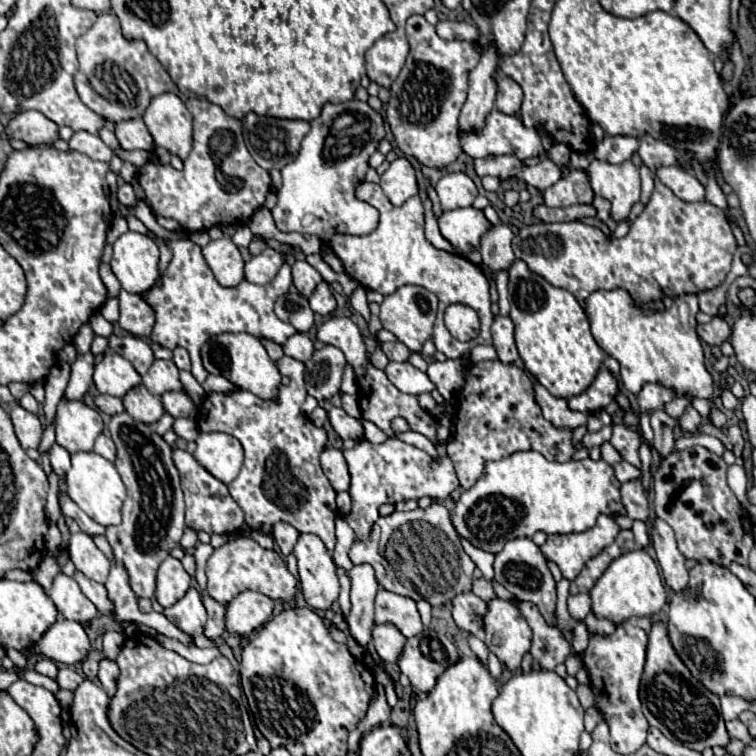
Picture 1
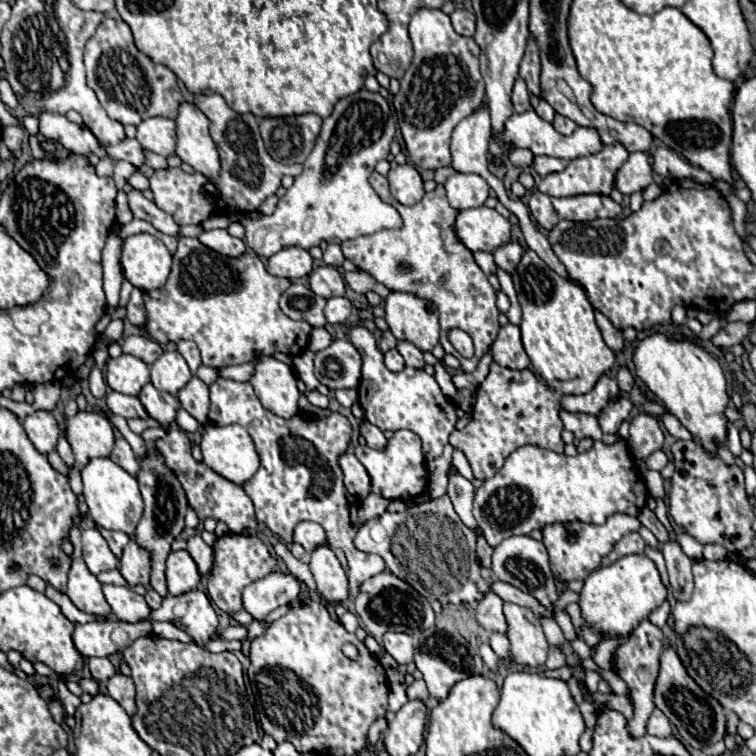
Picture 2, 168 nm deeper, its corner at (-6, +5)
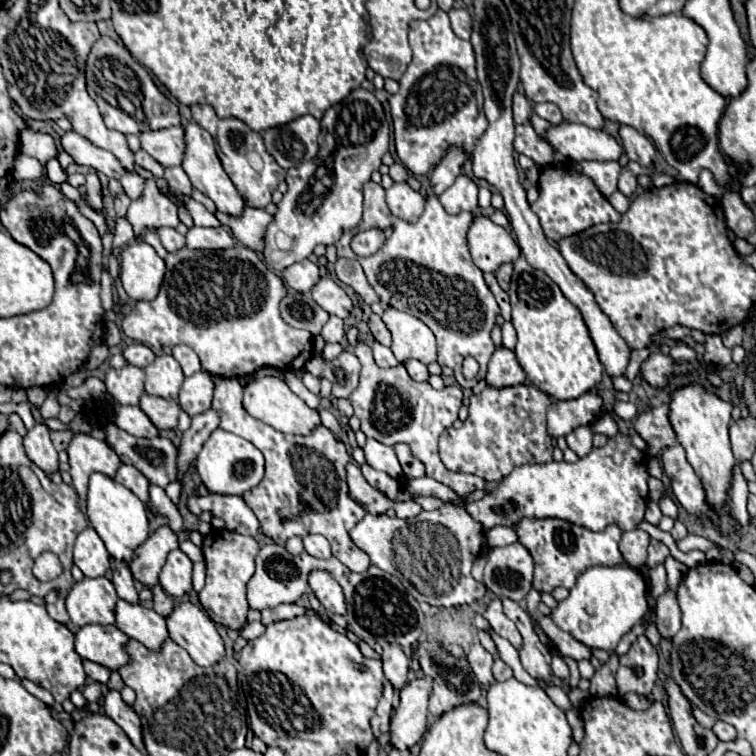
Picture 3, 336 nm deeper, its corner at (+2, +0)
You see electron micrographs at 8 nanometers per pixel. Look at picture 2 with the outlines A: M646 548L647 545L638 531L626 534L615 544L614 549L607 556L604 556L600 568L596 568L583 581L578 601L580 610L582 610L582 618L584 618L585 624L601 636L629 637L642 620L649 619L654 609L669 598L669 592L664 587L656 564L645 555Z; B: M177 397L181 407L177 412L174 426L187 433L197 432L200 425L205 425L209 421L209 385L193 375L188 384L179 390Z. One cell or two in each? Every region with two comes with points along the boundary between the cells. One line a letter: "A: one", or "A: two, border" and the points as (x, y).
A: two, border (644, 554), (626, 554), (607, 565), (601, 565)
B: two, border (180, 407), (183, 407), (199, 425)

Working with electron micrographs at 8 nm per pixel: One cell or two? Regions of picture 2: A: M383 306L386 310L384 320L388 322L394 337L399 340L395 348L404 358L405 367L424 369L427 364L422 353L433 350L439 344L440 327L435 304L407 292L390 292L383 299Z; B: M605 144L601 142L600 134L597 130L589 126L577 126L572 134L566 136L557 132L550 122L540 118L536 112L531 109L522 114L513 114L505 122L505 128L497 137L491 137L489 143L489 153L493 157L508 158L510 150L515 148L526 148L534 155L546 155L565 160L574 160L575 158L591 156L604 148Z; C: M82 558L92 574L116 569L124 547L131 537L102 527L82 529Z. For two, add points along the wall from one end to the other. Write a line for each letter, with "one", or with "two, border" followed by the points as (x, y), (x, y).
A: two, border (399, 341), (403, 338), (413, 343), (422, 352)
B: one
C: two, border (99, 527), (99, 532), (105, 539), (109, 549), (118, 559)

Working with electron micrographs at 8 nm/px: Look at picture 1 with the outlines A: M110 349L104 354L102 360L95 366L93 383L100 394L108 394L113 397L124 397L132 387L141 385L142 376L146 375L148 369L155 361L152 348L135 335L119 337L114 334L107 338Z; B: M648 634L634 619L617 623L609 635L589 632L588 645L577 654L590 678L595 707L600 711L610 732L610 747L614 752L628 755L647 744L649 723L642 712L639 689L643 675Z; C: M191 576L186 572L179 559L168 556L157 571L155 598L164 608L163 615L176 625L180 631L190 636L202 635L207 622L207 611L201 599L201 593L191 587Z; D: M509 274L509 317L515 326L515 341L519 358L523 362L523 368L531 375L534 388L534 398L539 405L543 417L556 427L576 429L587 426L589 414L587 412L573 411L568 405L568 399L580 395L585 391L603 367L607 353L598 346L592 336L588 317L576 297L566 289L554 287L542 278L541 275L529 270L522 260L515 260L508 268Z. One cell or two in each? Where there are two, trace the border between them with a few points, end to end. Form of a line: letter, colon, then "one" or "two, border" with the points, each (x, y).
A: two, border (110, 348), (121, 354), (141, 376)
B: one
C: two, border (190, 586), (178, 600), (164, 608)
D: two, border (534, 381), (539, 382), (555, 396), (567, 400)

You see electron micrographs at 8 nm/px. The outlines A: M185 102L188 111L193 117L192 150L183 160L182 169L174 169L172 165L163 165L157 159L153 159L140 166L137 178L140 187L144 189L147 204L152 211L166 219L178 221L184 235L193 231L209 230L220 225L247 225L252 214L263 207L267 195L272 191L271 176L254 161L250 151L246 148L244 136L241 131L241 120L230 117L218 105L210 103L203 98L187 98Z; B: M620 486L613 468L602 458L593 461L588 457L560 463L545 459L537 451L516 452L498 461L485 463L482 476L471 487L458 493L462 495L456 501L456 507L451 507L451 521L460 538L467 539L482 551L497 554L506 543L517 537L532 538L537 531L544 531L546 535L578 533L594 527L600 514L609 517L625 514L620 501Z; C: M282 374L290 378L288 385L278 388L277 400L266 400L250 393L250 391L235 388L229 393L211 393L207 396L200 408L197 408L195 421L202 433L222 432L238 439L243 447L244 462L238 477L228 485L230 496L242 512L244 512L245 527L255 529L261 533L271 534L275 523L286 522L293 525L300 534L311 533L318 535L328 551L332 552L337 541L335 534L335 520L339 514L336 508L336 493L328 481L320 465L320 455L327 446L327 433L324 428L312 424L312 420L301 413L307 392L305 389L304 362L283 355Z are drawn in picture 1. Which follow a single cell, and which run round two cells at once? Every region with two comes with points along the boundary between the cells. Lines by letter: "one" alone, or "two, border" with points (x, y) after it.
A: one
B: one
C: one

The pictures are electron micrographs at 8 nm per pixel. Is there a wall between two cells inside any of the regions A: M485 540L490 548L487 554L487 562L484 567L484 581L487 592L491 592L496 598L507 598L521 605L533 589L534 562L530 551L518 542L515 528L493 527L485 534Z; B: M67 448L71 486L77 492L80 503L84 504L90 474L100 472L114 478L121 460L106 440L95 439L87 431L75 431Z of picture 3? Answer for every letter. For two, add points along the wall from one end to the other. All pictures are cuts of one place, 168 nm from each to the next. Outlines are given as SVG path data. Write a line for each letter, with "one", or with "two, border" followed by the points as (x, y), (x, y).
A: two, border (517, 542), (503, 546), (493, 546), (490, 549)
B: one

